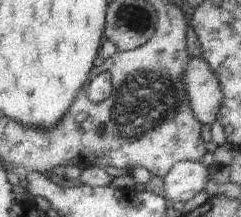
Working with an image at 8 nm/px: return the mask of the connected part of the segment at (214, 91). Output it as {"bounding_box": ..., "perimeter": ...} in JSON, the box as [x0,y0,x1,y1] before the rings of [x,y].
{"bounding_box":[183,58,223,124],"perimeter":[[[191,58],[183,72],[185,93],[200,124],[212,124],[223,99],[220,85],[203,58]]]}

